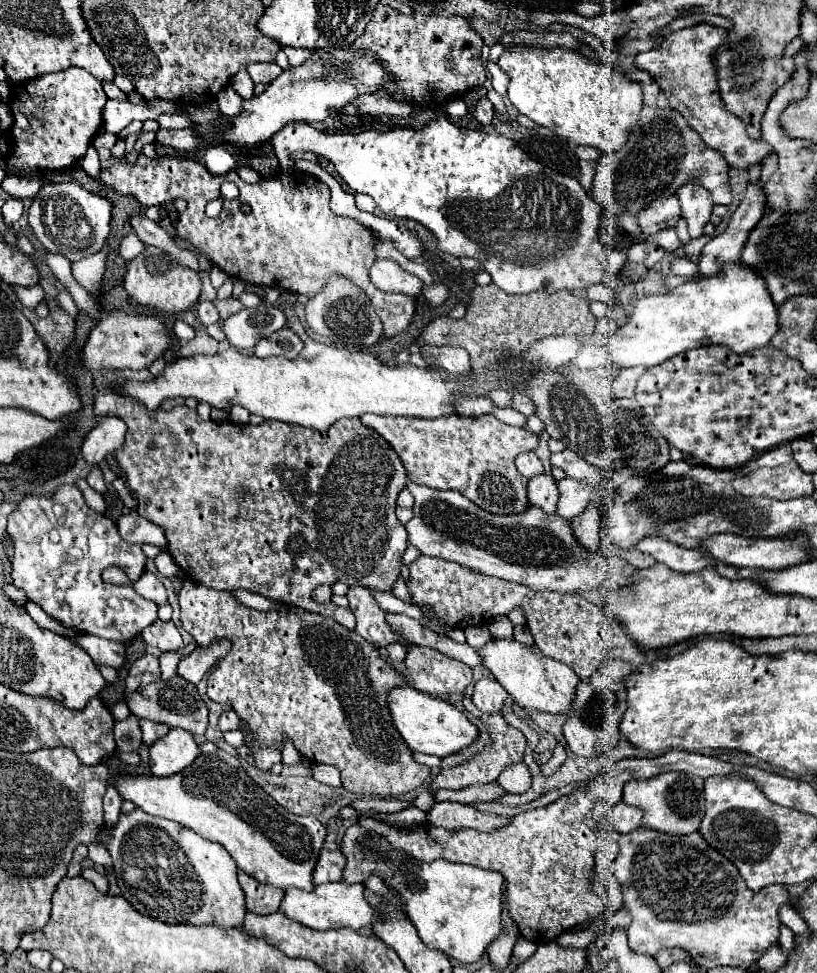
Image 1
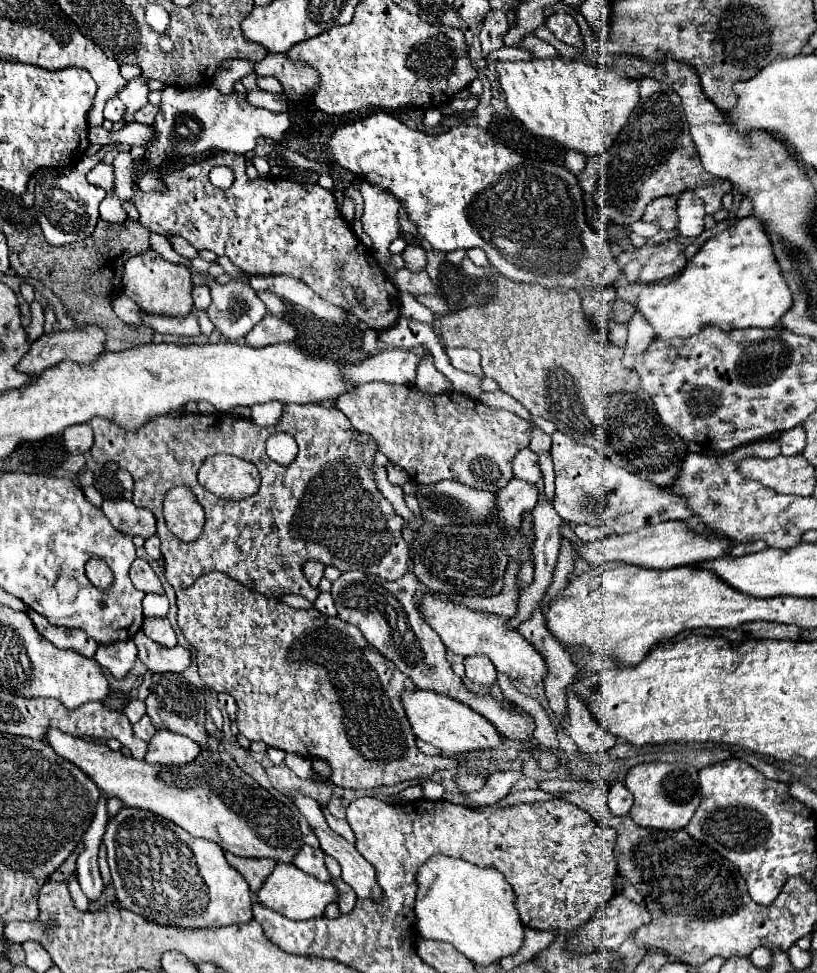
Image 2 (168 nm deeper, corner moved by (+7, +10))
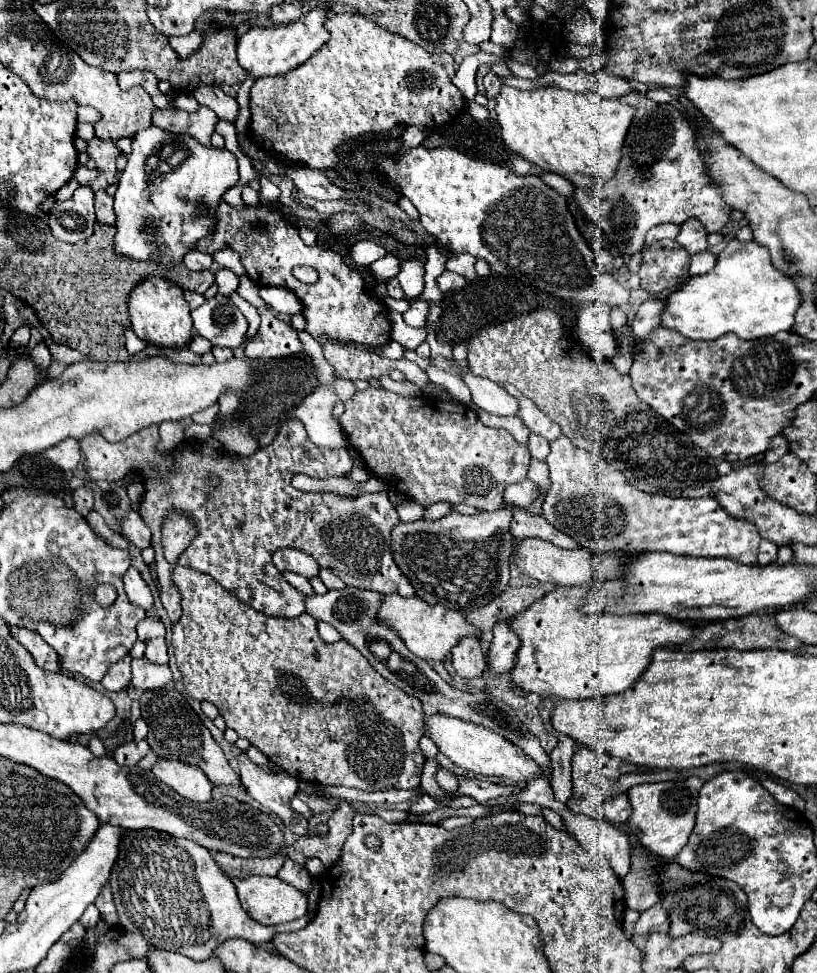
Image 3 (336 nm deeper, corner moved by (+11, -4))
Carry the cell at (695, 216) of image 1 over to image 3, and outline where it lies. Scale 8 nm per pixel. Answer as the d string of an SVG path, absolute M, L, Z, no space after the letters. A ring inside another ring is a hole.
M690 218L690 222L682 224L676 240L688 250L688 254L700 254L708 248L706 230L702 230L702 224L696 218Z

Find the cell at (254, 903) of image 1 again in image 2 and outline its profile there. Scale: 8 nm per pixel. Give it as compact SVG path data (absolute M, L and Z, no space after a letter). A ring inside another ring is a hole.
M226 852L226 860L232 868L236 868L244 880L248 882L250 890L256 892L260 888L260 882L274 870L276 862L270 858L240 858L230 852Z

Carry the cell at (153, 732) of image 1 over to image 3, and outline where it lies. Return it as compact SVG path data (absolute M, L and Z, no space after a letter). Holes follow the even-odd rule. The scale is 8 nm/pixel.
M132 740L132 742L128 742L128 744L118 746L118 748L114 750L112 758L114 758L120 766L134 766L142 756L148 754L148 750L150 750L150 746L148 746L146 740L138 740L138 742Z

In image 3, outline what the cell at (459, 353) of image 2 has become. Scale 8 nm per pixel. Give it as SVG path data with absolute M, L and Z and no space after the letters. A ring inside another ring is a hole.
M464 344L454 346L452 358L454 358L454 362L458 362L458 376L470 388L472 402L480 410L484 410L488 414L496 414L496 416L512 416L512 414L516 414L518 402L516 402L514 396L510 396L502 386L490 382L488 378L474 376L472 370L468 370L466 346Z

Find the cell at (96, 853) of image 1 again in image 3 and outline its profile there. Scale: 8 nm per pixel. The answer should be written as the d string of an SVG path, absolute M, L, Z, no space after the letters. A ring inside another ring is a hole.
M106 884L102 888L102 894L98 894L96 902L94 902L100 910L100 916L108 922L108 926L116 926L118 924L118 918L116 918L116 908L114 908L114 902L112 902L112 892L110 892L110 886Z

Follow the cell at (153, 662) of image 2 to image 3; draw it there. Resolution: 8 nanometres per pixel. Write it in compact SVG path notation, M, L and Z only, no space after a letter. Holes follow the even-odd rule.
M132 658L132 686L140 690L162 688L172 680L172 672L168 666L158 666L148 662L146 658Z

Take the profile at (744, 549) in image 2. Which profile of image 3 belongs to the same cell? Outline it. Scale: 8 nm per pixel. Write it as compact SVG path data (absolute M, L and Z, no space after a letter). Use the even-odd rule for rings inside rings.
M762 540L762 544L760 544L758 550L760 550L760 552L758 552L758 564L772 564L772 562L776 562L776 558L778 558L778 548L776 548L772 542Z

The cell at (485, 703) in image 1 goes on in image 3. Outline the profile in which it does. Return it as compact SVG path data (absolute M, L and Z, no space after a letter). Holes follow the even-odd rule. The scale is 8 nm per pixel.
M464 638L452 650L452 666L456 670L456 676L464 680L480 678L486 668L486 660L484 660L480 642L476 638Z

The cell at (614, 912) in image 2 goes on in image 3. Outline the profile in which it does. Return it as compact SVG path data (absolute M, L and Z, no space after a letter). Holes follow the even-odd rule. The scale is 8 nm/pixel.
M656 904L654 908L640 914L638 922L634 924L632 936L650 936L654 932L668 932L668 926L670 922L666 910L660 904Z

